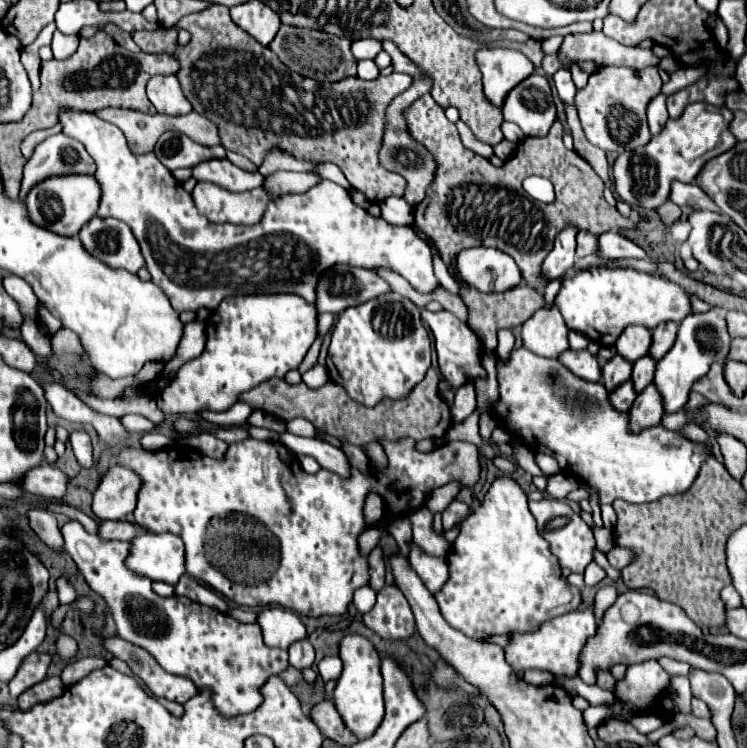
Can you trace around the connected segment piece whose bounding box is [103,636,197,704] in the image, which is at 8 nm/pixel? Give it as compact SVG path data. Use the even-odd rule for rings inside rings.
M119 636L103 638L103 648L107 652L111 652L115 658L121 658L123 662L127 662L127 666L133 670L133 674L137 678L141 678L145 682L145 686L157 698L167 698L171 702L185 704L189 698L193 698L193 694L197 694L191 680L173 676L173 674L165 674L165 670L151 658L151 654L147 654L139 646L133 646L129 642L121 640Z

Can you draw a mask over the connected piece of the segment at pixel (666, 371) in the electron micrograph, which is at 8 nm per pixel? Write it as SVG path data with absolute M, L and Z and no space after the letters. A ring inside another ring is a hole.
M713 308L705 314L691 314L679 324L677 340L675 340L673 348L665 354L665 358L661 358L657 362L657 370L655 370L655 378L653 378L653 384L657 386L657 392L663 398L665 414L675 414L677 410L681 410L685 406L693 382L707 374L711 362L725 360L725 356L729 352L729 342L731 342L731 336L727 334L721 308Z

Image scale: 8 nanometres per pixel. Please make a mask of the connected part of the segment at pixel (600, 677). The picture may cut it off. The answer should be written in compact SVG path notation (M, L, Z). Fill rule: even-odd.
M597 668L595 674L597 674L597 686L601 686L601 688L605 688L605 690L613 690L613 686L615 686L615 678L611 676L609 670Z

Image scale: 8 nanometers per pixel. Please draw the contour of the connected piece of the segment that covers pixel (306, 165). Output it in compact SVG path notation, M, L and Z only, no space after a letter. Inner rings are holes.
M273 150L273 152L265 158L265 162L258 168L258 171L264 177L267 177L269 174L277 172L277 170L293 170L293 172L303 170L303 172L307 172L307 170L311 170L313 166L315 166L313 162L299 162L299 160L295 160L293 156L285 154L285 152Z

